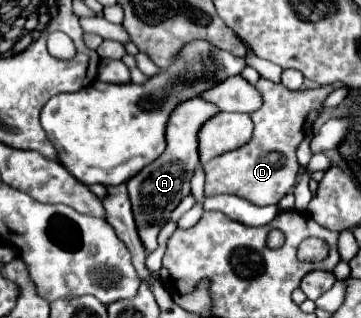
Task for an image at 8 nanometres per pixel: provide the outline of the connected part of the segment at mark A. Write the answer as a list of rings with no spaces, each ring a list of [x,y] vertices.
[[[190,98],[190,100],[184,100],[184,104],[180,102],[172,110],[166,122],[166,150],[162,152],[162,156],[158,156],[158,160],[154,160],[146,168],[142,168],[142,172],[134,174],[128,180],[132,214],[136,220],[138,236],[146,252],[156,250],[158,246],[156,238],[158,238],[160,228],[170,220],[170,212],[180,204],[182,196],[190,192],[190,178],[192,178],[194,168],[198,166],[196,132],[202,126],[202,120],[208,120],[208,116],[214,116],[214,112],[218,112],[218,108],[214,108],[214,104],[206,104],[206,100]]]

